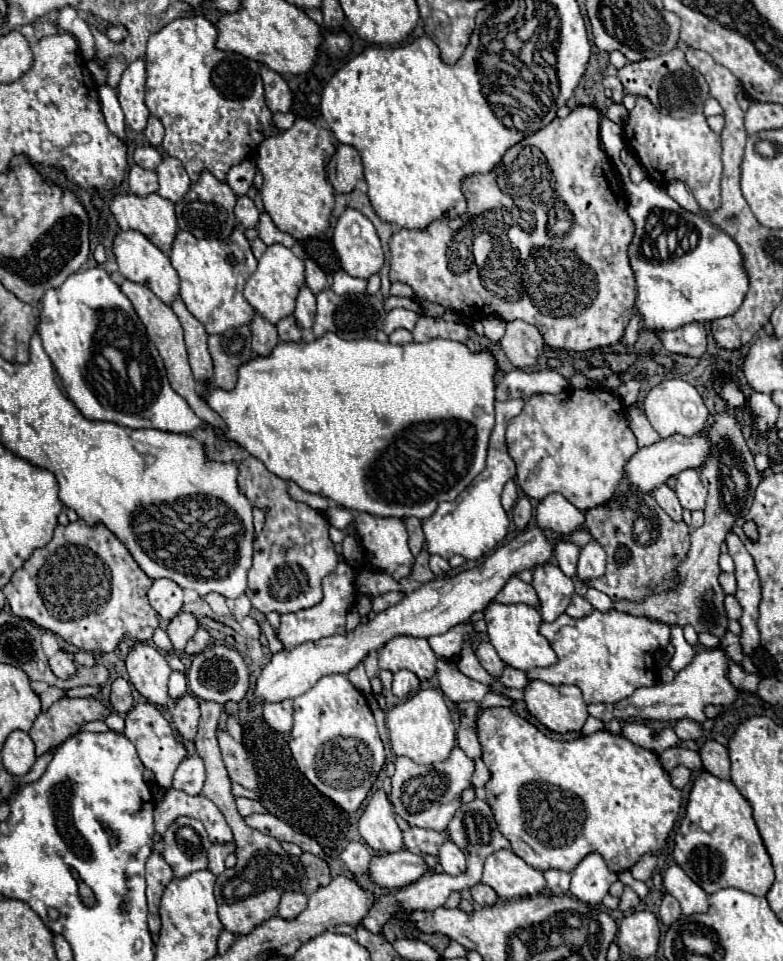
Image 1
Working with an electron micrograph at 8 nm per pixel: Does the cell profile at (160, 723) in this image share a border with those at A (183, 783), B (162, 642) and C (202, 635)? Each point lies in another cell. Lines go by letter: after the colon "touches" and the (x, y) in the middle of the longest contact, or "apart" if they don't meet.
A: touches (175, 770)
B: apart
C: apart

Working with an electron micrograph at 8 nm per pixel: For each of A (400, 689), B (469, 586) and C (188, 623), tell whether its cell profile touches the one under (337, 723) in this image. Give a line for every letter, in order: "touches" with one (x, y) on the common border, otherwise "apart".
A: apart
B: touches (318, 680)
C: apart

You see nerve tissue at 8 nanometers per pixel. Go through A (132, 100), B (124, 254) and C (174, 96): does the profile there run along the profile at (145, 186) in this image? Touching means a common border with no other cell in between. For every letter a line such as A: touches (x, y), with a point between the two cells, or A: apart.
A: apart
B: apart
C: apart

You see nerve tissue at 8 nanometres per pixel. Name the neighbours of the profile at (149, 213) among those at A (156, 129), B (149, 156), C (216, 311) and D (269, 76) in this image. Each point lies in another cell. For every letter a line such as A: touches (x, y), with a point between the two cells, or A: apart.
A: apart
B: apart
C: touches (172, 242)
D: apart

